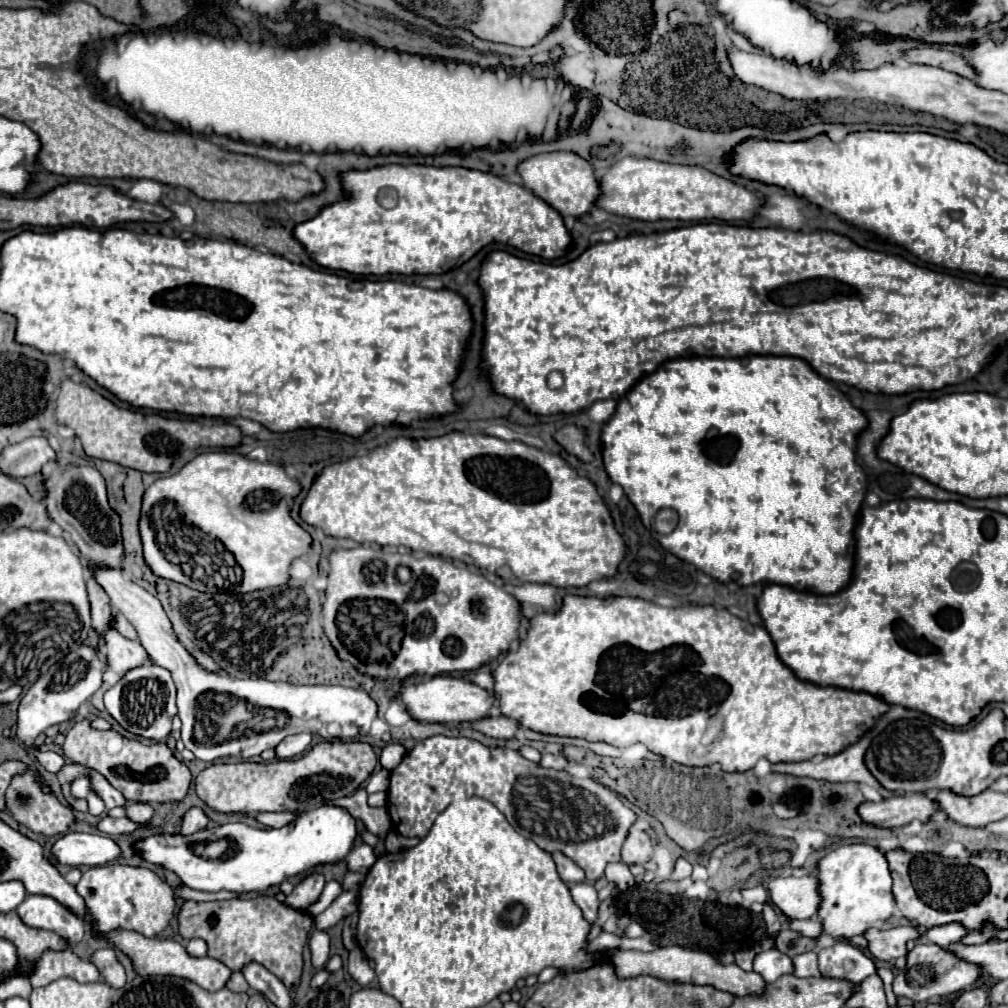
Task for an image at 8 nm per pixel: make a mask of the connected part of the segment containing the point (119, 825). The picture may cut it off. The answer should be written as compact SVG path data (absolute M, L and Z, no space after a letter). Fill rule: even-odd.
M105 814L103 818L99 818L97 828L101 832L105 832L105 834L131 834L131 832L135 832L139 828L153 828L153 826L151 824L137 824L131 818L127 818L127 816L111 818L111 816Z

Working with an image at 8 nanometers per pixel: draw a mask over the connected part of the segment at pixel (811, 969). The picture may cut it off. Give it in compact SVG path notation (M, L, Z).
M805 952L805 954L799 954L793 958L793 966L795 966L795 976L799 978L819 978L821 972L817 968L817 952Z

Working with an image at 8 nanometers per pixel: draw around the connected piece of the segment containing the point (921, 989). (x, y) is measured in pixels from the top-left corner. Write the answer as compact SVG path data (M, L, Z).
M917 942L915 948L907 954L907 966L901 974L893 980L893 990L897 996L907 996L915 1002L925 1002L931 998L947 998L951 994L963 992L973 986L983 976L983 968L979 964L971 964L957 956L953 950L947 950L939 944L921 944Z

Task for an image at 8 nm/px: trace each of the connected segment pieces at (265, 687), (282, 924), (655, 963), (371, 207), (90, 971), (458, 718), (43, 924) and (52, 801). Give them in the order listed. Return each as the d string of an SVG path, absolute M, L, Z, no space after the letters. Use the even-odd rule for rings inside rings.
M99 568L95 578L109 594L113 608L131 620L151 660L171 670L177 684L177 708L183 724L181 740L199 760L247 760L267 748L275 748L285 736L299 732L313 732L325 740L361 740L369 736L371 724L377 718L377 702L365 690L275 684L269 680L239 680L229 674L209 674L181 646L157 596L127 580L121 570Z
M273 896L233 898L217 902L193 902L187 900L179 910L179 934L187 940L203 938L209 946L209 956L221 960L233 970L227 988L233 992L246 992L249 988L241 966L247 962L259 962L271 974L275 974L287 988L301 982L303 972L303 948L309 940L313 918L307 912L295 910Z
M665 946L665 948L659 948L655 952L647 952L647 954L635 952L635 950L617 950L617 952L611 952L611 958L613 958L613 964L615 964L619 978L653 974L653 976L659 976L663 980L675 980L675 982L713 984L715 988L727 990L735 996L749 996L749 994L761 996L767 990L767 982L757 972L743 972L737 964L723 966L717 962L715 956L711 956L707 952L693 952L693 950L685 950L681 946Z
M387 164L371 168L367 172L351 170L343 174L343 188L351 194L349 198L323 208L319 216L299 224L293 234L307 248L313 260L331 270L345 270L351 274L443 274L449 272L469 258L473 258L485 246L497 242L519 248L527 254L535 254L547 260L555 260L567 254L571 234L563 222L563 216L547 202L537 198L531 190L519 184L501 180L495 174L467 170L467 168L437 168L437 166L399 166ZM391 198L395 204L385 208L385 200Z
M71 950L63 952L45 952L37 964L37 970L29 976L33 988L47 986L53 980L59 980L63 976L71 976L79 982L97 982L99 970L93 962L79 960Z
M447 674L413 680L401 690L401 698L407 704L409 714L421 722L445 722L445 724L461 724L461 722L477 722L489 718L489 710L497 704L497 696L469 680L453 678Z
M29 894L23 904L19 904L17 914L27 926L51 930L67 938L71 944L81 942L85 936L85 920L81 920L81 916L77 916L73 910L49 896Z
M31 768L27 774L23 776L15 776L15 780L11 782L9 790L7 790L7 810L9 814L29 826L33 832L39 832L39 834L45 834L45 836L59 836L59 834L65 834L69 824L73 822L73 814L71 814L71 808L69 806L63 806L59 802L59 798L51 792L51 794L45 794L41 792L37 780L35 780L35 768Z

